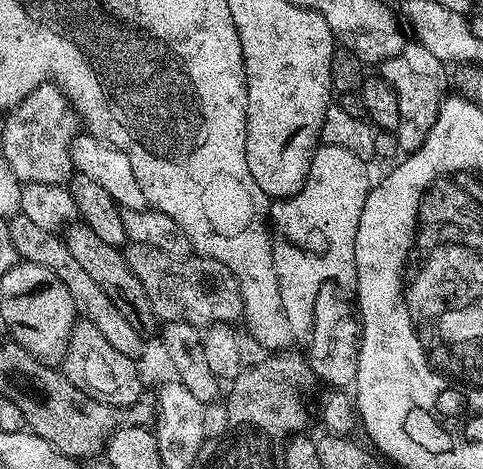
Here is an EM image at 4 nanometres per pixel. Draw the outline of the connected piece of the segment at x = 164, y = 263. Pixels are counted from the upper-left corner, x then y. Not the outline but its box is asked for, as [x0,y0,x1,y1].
[123,243,244,326]

